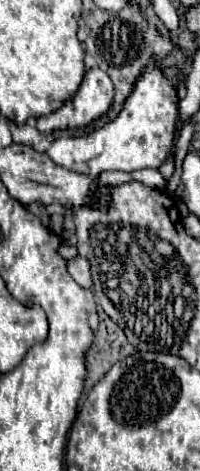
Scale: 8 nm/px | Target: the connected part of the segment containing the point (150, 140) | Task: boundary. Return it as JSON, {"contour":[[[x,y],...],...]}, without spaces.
{"contour":[[[146,65],[146,69],[138,75],[132,93],[126,97],[126,101],[122,105],[122,111],[112,121],[108,121],[106,125],[90,131],[84,137],[54,139],[46,153],[56,165],[62,165],[64,169],[70,169],[70,171],[82,173],[82,175],[90,175],[90,177],[98,177],[104,171],[136,171],[136,169],[146,169],[146,167],[158,169],[172,149],[170,145],[172,145],[172,137],[174,137],[176,117],[178,117],[176,87],[170,83],[170,79],[164,77],[164,73],[158,65]]]}

